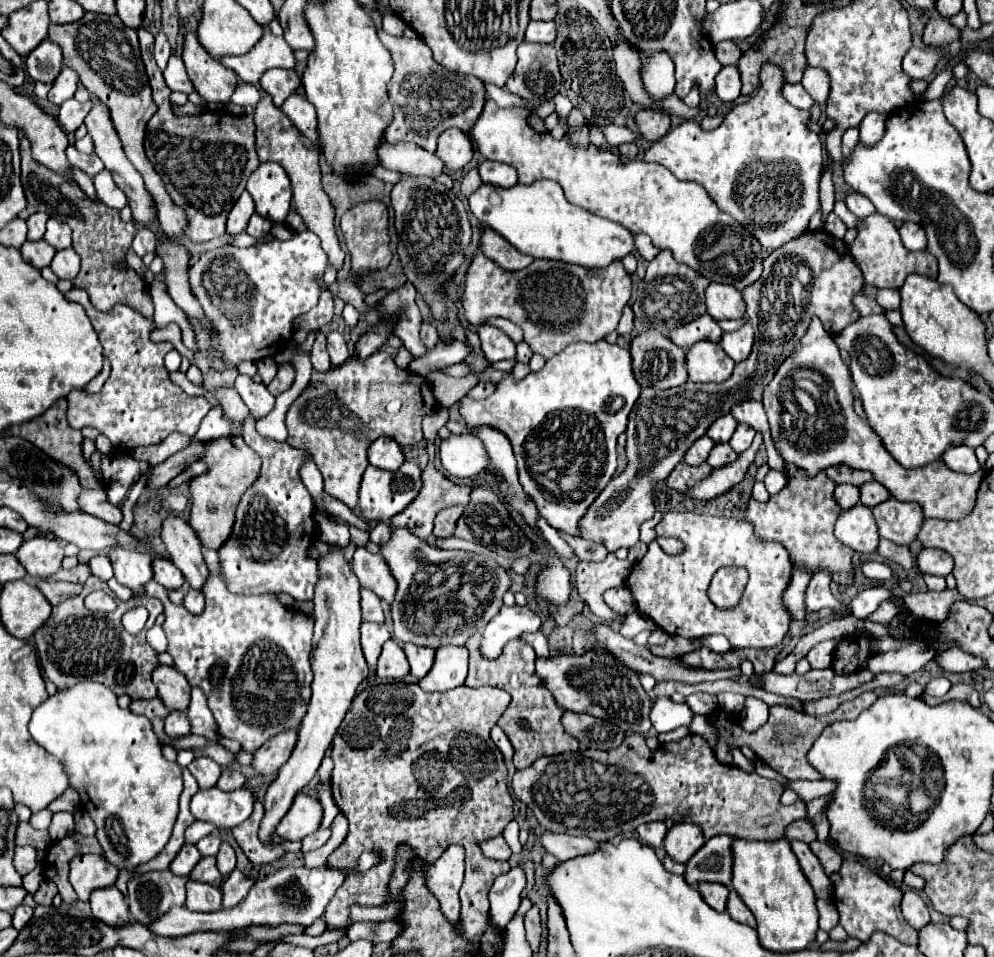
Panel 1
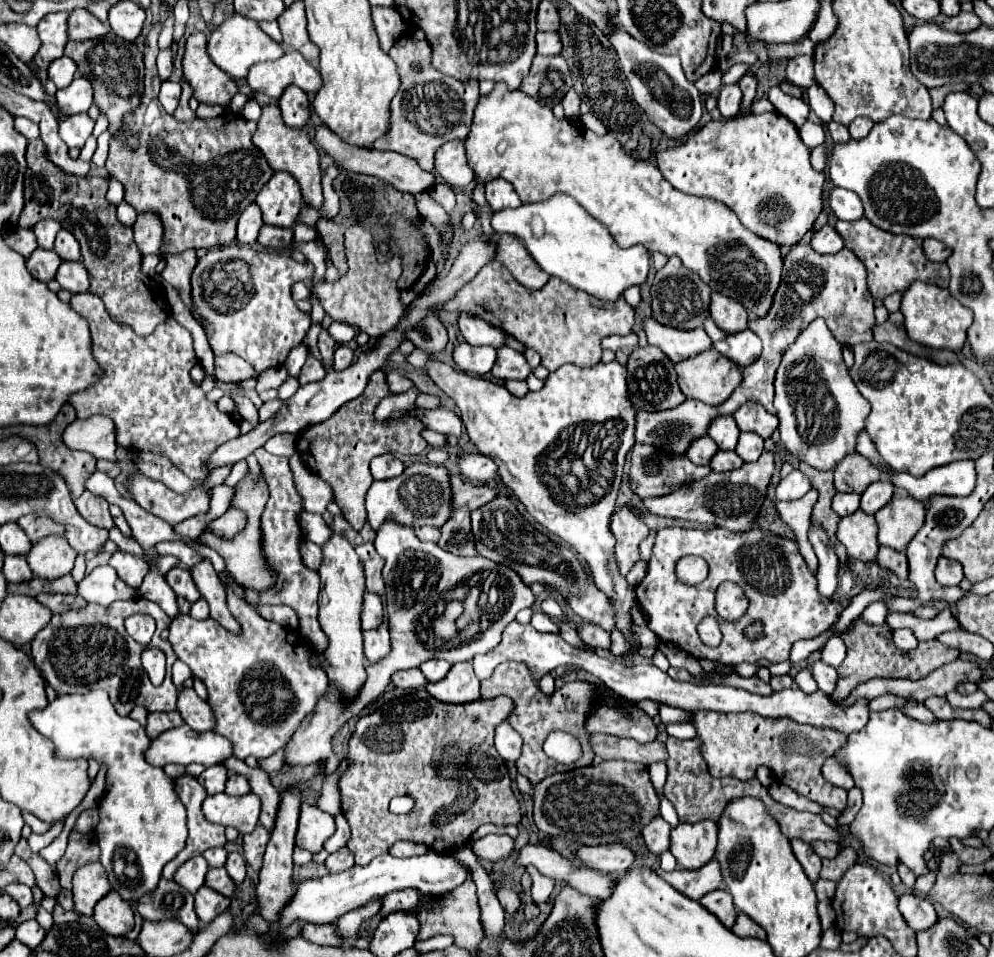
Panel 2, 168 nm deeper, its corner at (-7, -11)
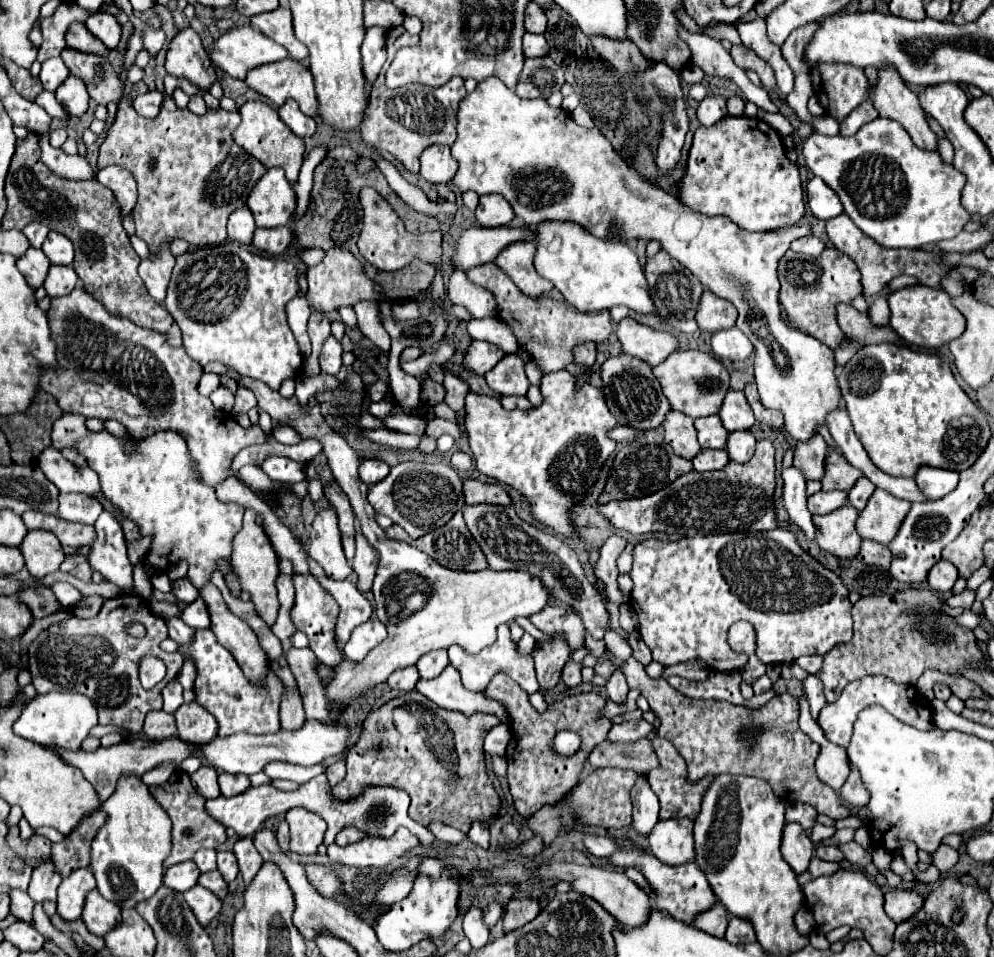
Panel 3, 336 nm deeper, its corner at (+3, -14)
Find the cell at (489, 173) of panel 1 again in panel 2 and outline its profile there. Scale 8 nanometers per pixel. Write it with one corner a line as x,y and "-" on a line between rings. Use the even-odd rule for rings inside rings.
489,181
485,185
485,191
487,191
487,203
491,205
493,211
503,211
509,207
515,209
523,205
517,191
507,181

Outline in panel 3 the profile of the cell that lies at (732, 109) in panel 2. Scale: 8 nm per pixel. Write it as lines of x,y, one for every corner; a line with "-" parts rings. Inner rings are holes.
705,96
699,102
697,118
699,118
699,122
703,126
713,126
725,116
727,116
727,106
725,106
725,98
723,96

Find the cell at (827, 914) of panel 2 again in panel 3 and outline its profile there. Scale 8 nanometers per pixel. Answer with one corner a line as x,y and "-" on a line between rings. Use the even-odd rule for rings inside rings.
801,908
801,910
795,914
795,926
797,926
797,930
799,930
803,936
807,936
807,934
813,930
815,918
811,916
811,912
809,912
807,908

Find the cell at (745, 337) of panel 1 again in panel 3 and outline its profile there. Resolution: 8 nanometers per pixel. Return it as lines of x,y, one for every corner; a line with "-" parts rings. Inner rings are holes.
739,328
715,332
711,338
711,346
717,358
727,358
731,362
743,362
753,352
751,340

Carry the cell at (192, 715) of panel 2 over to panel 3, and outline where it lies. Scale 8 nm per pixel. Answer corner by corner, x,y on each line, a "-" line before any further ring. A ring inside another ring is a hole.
197,702
181,704
175,712
177,734
183,740
209,742
217,734
217,720

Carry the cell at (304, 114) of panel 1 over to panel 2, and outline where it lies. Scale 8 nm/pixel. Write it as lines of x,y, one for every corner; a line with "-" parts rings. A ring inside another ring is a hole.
317,127
317,129
315,129
315,143
317,143
327,155
333,157
335,165
345,167
345,169
355,171
355,173
373,175
373,177
377,177
377,179
389,181
389,185
393,185
393,187
399,189
399,191
407,191
407,193
411,193
411,195
417,195
417,193
421,193
421,191
427,191
427,189
433,185
433,173
423,171
423,169
417,165
417,161
413,161
411,157
399,155
399,153
393,153
393,151
377,151
377,149
365,149
365,147
349,145
349,143
341,141
341,137
337,137
335,133
331,133
327,127

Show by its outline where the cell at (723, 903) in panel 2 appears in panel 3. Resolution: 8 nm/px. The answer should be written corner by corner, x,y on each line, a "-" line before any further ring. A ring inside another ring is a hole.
721,902
715,904
715,908
711,908
711,912
703,912
703,916
697,916
693,920
693,926
707,932
707,934
711,934
711,936
723,938
725,928
727,928
727,910
725,910
725,906

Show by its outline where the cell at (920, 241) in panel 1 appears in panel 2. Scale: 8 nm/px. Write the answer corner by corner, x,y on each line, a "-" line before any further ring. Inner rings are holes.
925,239
923,249
925,249
925,253
929,253
931,261
945,261
951,255
951,249
937,239

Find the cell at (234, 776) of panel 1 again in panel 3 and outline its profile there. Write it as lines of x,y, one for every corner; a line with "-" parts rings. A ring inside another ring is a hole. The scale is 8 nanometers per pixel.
219,774
219,788
223,796
237,796
249,788
249,778
247,776
235,776
235,774

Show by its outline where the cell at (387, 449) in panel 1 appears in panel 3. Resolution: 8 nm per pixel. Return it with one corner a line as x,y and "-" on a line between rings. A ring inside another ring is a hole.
363,460
359,466
359,476
367,486
381,482
389,474
389,466
383,460

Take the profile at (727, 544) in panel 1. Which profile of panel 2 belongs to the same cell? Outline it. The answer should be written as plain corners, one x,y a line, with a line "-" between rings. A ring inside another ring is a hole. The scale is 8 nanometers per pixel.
669,527
657,531
653,553
647,565
647,577
635,587
635,593
639,605
647,615
647,625
659,637
659,641
675,643
679,649
697,659
711,659
721,665
757,663
761,659
767,659
771,663
787,661
795,641
821,635
839,621
841,611
845,609
841,603
819,595
817,577
799,553
797,541
759,529
733,533
719,527
705,531
-
685,555
697,555
707,561
709,575
701,585
687,585
675,577
675,565
-
723,581
761,583
761,589
743,585
749,607
745,611
745,617
737,621
725,621
715,611
715,591
-
707,615
713,615
719,621
723,633
723,641
719,647
707,647
699,639
697,625
-
753,621
763,623
763,639
749,641
745,637
743,631

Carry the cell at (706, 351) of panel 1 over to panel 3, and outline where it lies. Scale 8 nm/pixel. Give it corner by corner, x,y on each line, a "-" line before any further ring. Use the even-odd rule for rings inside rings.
677,350
671,356
667,356
665,362
655,366
653,374
661,382
663,394
671,402
671,408
685,412
691,418
717,414
729,390
727,368
719,360
715,360
711,354
705,354
701,350

